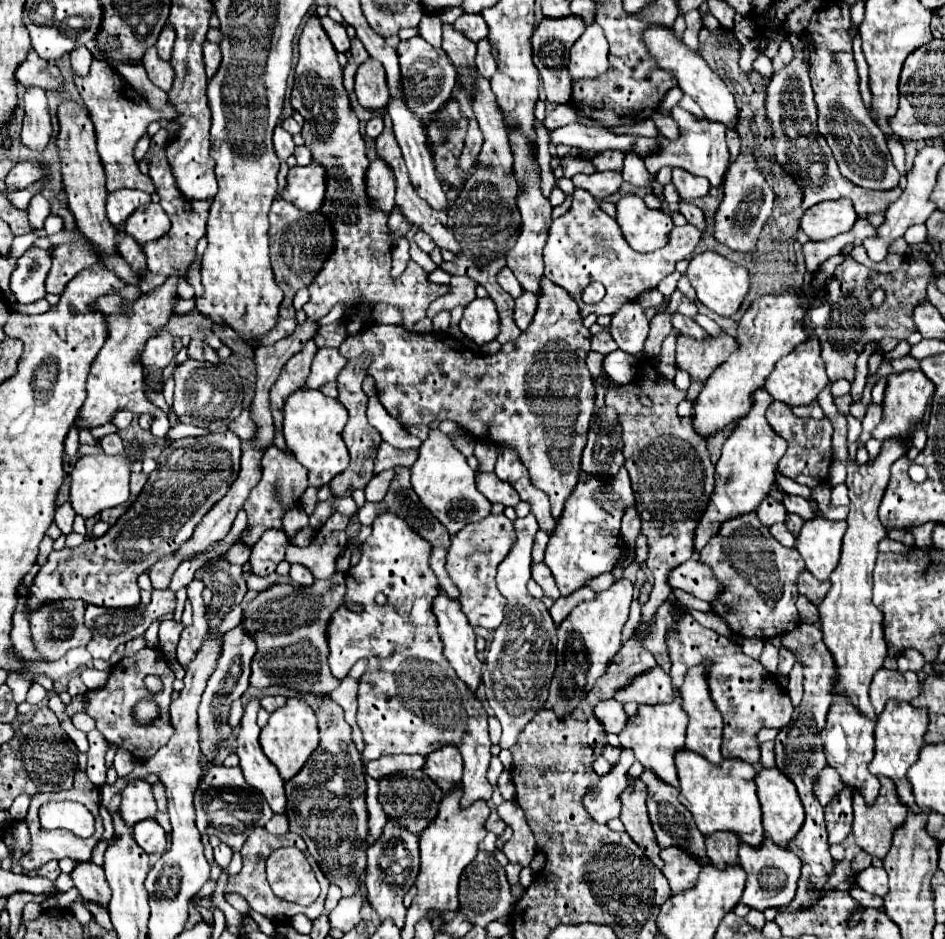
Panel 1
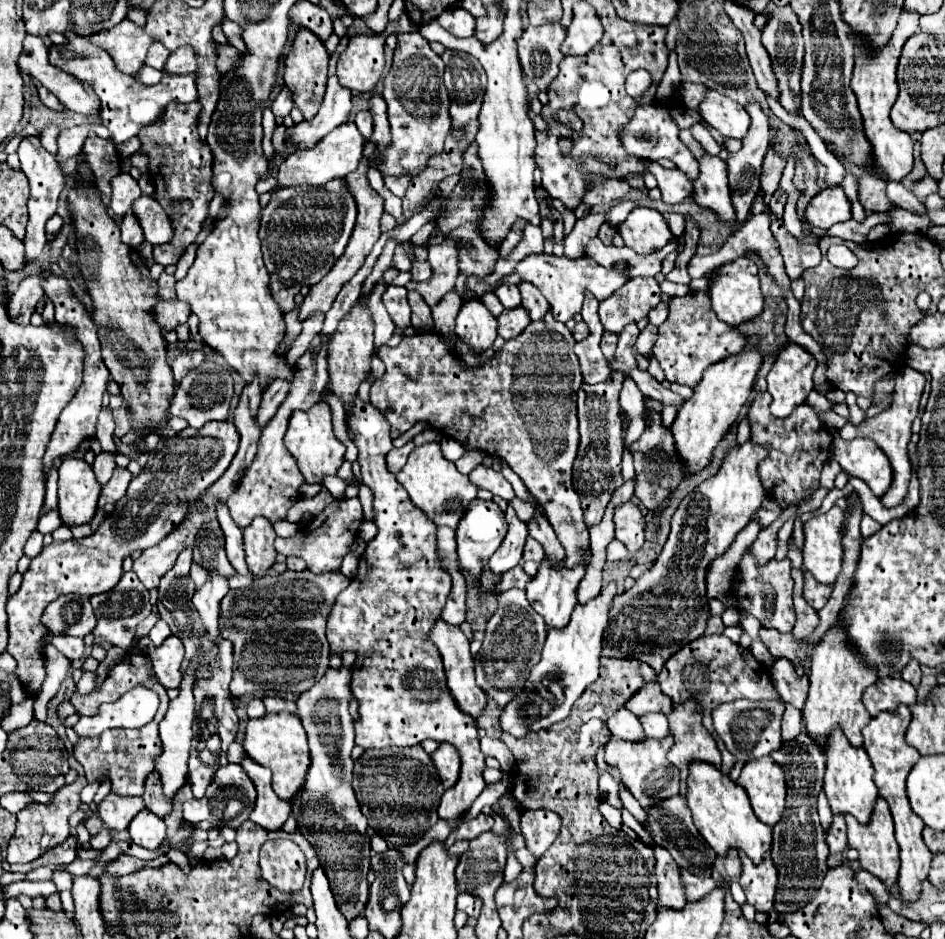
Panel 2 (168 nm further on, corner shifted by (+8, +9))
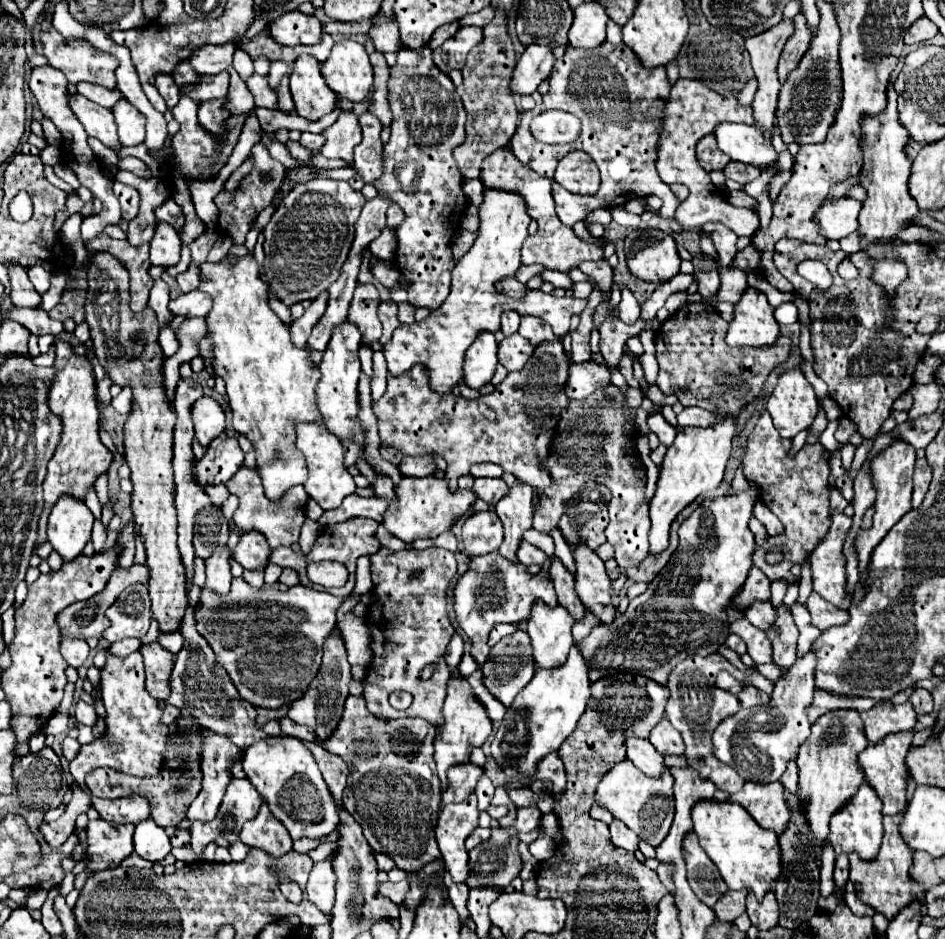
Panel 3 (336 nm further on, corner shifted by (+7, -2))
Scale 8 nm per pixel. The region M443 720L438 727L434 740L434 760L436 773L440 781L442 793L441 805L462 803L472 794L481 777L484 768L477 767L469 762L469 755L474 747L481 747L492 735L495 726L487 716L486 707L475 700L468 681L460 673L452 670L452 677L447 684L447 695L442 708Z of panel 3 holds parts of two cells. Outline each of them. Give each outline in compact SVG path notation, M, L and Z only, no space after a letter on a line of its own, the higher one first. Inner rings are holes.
M452 670L452 677L447 684L447 695L442 708L443 720L438 727L434 740L434 760L436 773L440 781L440 791L444 793L450 786L448 770L451 766L462 765L469 762L469 755L474 747L481 747L492 735L495 726L492 719L487 716L486 707L475 700L468 681L460 673Z
M471 763L451 766L448 770L450 786L442 793L441 805L450 803L462 803L472 794L481 777L484 768L477 767Z

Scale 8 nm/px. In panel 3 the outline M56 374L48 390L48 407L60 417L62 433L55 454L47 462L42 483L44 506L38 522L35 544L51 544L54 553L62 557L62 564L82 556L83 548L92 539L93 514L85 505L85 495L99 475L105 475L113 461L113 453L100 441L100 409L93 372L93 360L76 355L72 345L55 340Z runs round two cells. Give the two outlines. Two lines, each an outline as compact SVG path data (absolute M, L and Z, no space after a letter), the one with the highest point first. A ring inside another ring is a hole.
M55 340L56 356L54 366L56 374L48 390L48 407L55 416L60 417L62 433L55 454L47 462L47 472L42 483L44 506L38 522L35 544L44 545L48 518L61 496L70 495L85 501L87 491L93 487L99 475L105 475L113 461L113 453L100 441L100 409L96 392L96 380L93 372L93 360L76 355L72 345L64 340Z
M70 495L61 496L55 502L48 518L46 540L51 544L53 552L62 557L62 564L82 556L83 548L92 539L92 529L96 520L89 510L85 502L70 497Z

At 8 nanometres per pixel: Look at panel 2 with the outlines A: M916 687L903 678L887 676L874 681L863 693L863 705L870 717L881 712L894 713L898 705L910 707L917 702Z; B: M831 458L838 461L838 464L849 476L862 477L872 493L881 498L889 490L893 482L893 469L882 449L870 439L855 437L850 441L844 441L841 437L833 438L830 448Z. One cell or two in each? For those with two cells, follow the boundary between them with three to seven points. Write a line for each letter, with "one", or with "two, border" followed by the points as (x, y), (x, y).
A: one
B: one

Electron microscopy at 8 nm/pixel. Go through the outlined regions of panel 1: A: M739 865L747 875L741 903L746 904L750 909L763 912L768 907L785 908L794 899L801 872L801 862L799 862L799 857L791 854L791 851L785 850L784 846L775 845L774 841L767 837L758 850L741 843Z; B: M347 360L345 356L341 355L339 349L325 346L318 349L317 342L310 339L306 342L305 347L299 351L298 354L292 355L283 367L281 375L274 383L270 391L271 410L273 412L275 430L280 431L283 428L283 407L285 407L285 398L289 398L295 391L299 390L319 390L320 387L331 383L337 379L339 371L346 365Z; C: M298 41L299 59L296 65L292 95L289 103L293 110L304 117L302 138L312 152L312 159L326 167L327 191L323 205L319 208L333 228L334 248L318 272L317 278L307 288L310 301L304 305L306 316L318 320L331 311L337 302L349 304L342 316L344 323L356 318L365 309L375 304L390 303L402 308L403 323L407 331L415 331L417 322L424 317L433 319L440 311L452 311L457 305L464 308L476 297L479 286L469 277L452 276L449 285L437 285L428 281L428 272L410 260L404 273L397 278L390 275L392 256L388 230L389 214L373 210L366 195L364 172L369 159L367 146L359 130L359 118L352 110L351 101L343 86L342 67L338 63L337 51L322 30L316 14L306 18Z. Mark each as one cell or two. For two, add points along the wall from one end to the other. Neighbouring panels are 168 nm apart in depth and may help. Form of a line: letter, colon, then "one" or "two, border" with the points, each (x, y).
A: one
B: two, border (319, 350), (313, 356), (309, 368), (310, 372), (299, 389)
C: two, border (449, 285), (448, 290), (427, 307), (426, 316)

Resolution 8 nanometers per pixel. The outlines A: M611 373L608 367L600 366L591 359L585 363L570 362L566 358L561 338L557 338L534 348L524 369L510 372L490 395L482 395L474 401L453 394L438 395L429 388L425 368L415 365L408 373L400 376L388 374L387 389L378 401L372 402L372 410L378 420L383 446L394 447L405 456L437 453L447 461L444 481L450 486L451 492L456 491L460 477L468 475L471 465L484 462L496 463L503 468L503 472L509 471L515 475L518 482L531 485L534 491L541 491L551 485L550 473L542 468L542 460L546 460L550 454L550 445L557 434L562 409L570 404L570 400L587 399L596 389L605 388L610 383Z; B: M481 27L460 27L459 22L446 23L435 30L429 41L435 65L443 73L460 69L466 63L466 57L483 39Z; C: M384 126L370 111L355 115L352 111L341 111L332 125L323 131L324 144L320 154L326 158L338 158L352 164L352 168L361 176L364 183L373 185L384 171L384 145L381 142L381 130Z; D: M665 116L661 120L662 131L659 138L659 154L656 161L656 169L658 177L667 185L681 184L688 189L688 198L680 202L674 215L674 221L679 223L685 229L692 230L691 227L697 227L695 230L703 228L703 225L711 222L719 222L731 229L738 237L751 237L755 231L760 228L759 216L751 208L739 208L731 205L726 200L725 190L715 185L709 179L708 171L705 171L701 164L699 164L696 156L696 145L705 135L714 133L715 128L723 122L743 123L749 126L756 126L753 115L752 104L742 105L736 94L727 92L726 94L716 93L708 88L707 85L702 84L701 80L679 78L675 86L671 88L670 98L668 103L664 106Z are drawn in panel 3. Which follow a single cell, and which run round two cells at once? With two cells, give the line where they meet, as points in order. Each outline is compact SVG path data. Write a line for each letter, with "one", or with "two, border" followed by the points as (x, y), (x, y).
A: two, border (570, 362), (567, 372), (568, 377), (565, 381), (565, 393), (569, 400)
B: two, border (460, 27), (446, 39), (432, 50)
C: two, border (358, 117), (361, 140), (353, 150), (352, 164)
D: one

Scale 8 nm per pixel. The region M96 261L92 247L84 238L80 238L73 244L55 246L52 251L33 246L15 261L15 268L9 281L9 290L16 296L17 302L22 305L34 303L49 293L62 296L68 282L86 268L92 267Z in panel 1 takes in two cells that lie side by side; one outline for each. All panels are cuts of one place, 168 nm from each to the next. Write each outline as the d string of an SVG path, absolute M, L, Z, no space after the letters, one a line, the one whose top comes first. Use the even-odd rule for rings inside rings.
M84 238L73 244L53 247L51 255L52 266L46 277L45 290L47 294L60 296L69 281L97 261L92 247Z
M33 246L15 261L9 290L18 303L27 305L46 296L45 281L52 266L51 252Z

